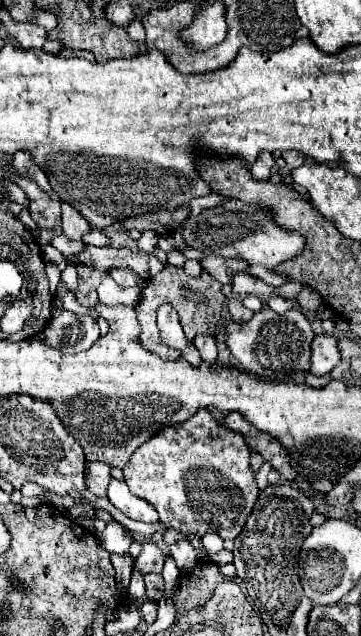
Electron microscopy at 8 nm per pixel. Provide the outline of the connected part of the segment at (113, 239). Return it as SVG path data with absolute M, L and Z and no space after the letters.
M121 223L103 229L103 233L107 233L111 247L129 247L131 251L137 251L137 249L139 249L139 247L137 247L137 241L133 241L133 239L127 237L127 231L123 229Z

